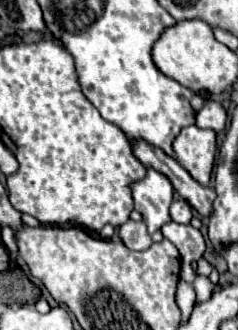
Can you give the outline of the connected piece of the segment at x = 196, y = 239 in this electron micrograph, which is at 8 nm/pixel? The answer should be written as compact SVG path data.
M168 222L162 228L162 234L166 240L170 240L181 256L181 272L180 278L188 283L193 283L196 273L191 267L191 262L200 260L206 242L202 238L202 234L192 228L190 224L178 224L178 222Z

